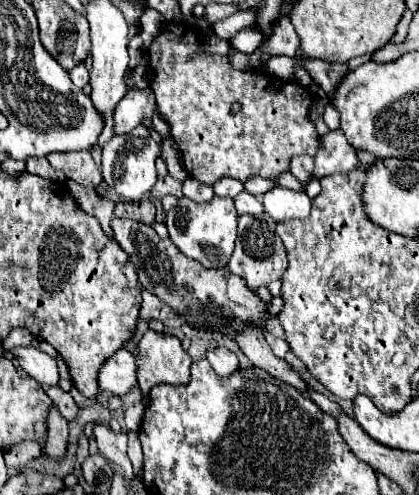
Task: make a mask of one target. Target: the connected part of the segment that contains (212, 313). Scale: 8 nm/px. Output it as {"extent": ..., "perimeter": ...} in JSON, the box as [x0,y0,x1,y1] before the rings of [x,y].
{"extent":[110,217,270,339],"perimeter":[[[116,217],[110,225],[114,239],[128,253],[142,287],[162,299],[178,315],[186,317],[186,323],[198,333],[208,331],[212,335],[234,339],[234,329],[242,329],[246,321],[262,329],[262,321],[270,317],[268,301],[260,299],[254,289],[250,289],[228,269],[206,269],[204,265],[198,265],[198,261],[182,255],[182,251],[172,241],[160,239],[150,225]]]}

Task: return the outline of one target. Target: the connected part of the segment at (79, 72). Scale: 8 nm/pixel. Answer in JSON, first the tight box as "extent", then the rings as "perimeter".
{"extent":[70,63,88,89],"perimeter":[[[82,63],[82,65],[78,65],[76,69],[72,69],[72,71],[70,71],[70,77],[72,77],[74,85],[82,89],[82,87],[88,83],[88,69],[86,69],[86,65]]]}

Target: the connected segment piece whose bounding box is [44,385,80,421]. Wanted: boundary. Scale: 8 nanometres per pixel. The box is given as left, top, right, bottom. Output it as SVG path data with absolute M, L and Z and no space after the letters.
M44 385L44 391L46 391L46 395L54 401L56 409L60 411L60 415L62 415L66 421L74 421L74 419L76 419L76 415L78 415L80 409L78 409L78 405L76 405L76 401L72 399L70 393L62 391L58 385L56 385L56 387Z

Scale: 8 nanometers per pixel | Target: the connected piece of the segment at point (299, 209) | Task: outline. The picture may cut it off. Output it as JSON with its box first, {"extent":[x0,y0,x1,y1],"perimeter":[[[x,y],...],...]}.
{"extent":[264,185,312,221],"perimeter":[[[276,185],[268,193],[264,193],[264,211],[274,221],[306,219],[312,211],[312,201],[304,191],[292,191]]]}

